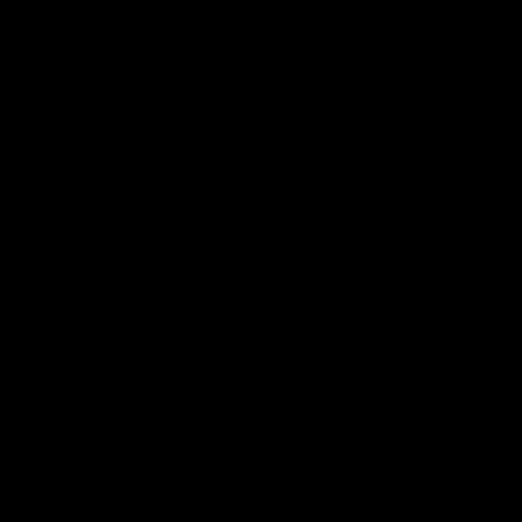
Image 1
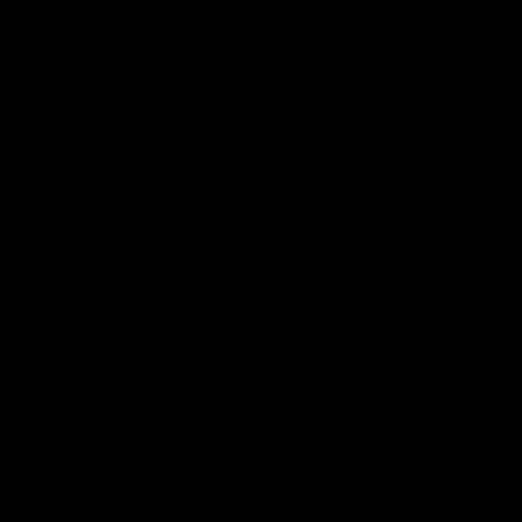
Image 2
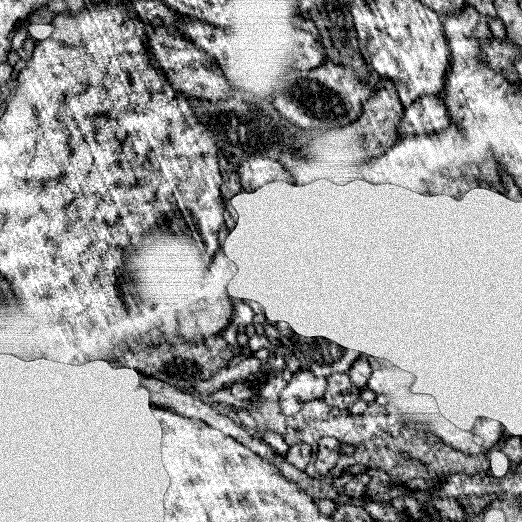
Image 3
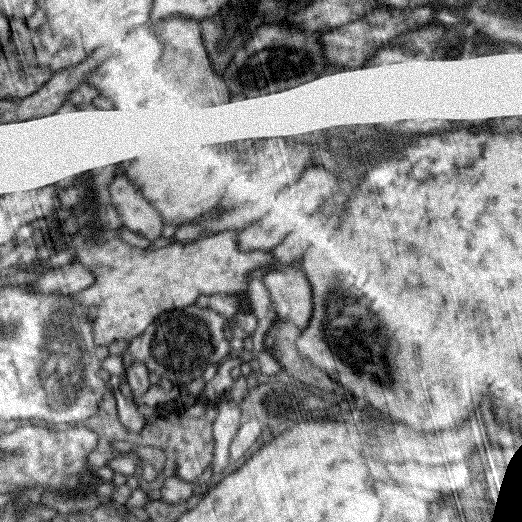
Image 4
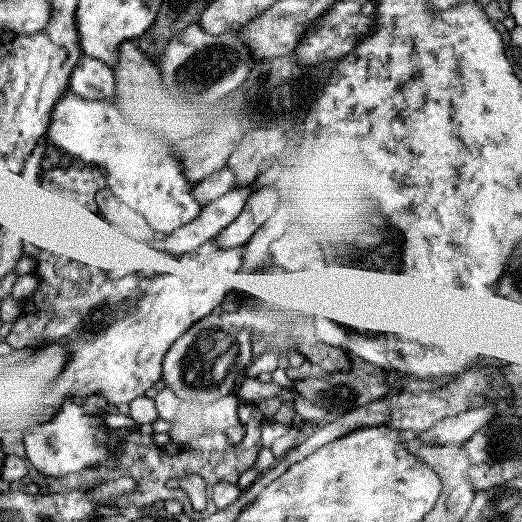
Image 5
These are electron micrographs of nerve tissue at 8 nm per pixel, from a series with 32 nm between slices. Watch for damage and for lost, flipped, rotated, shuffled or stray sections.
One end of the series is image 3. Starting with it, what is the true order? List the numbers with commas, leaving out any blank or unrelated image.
3, 5, 4

